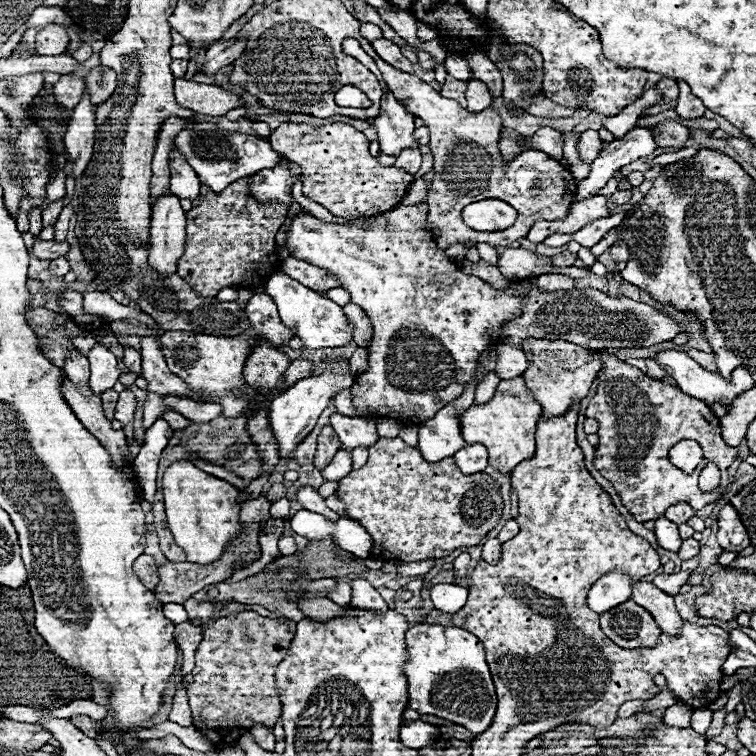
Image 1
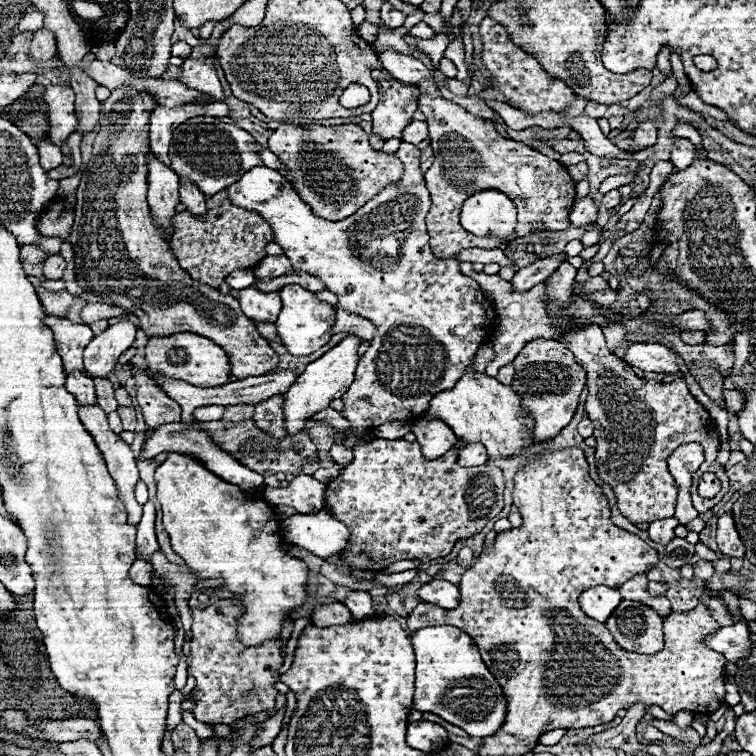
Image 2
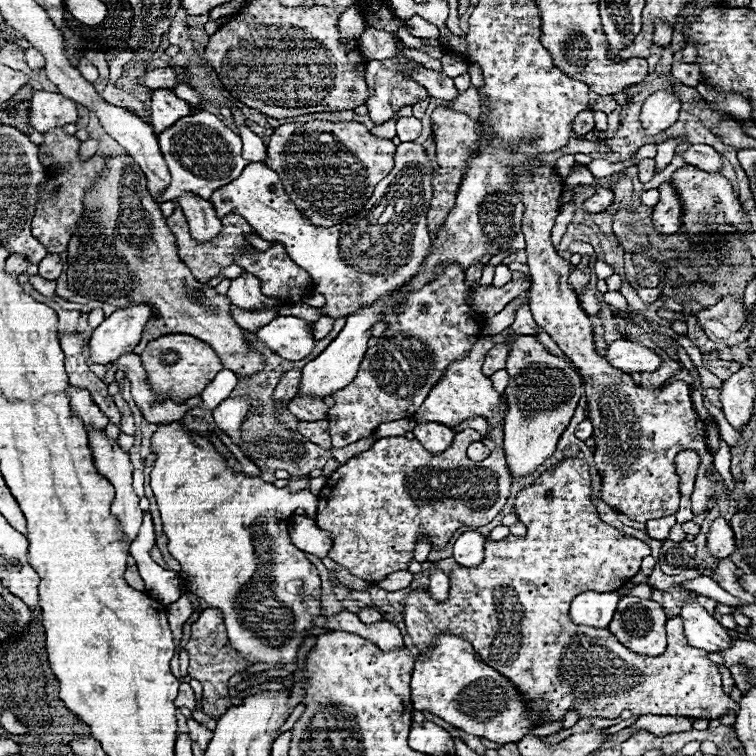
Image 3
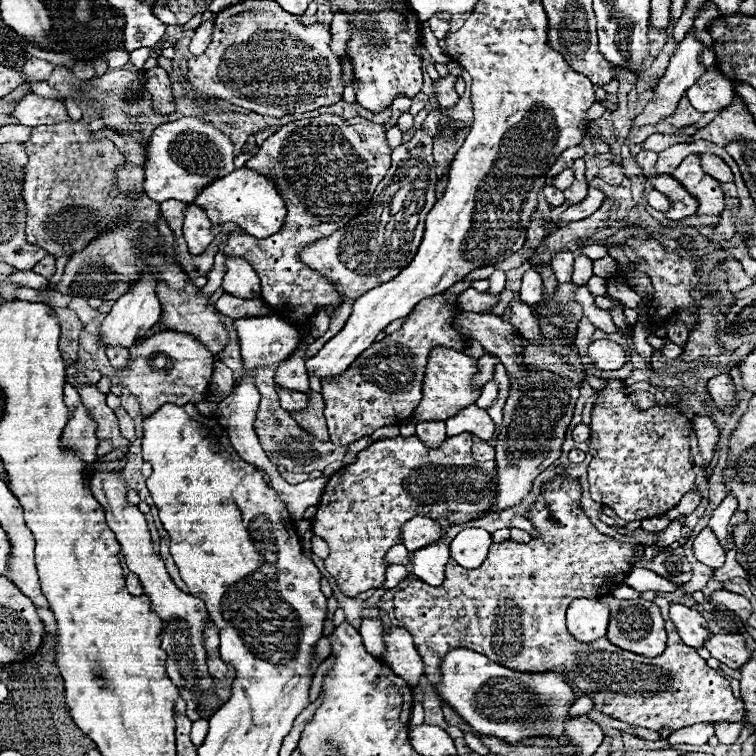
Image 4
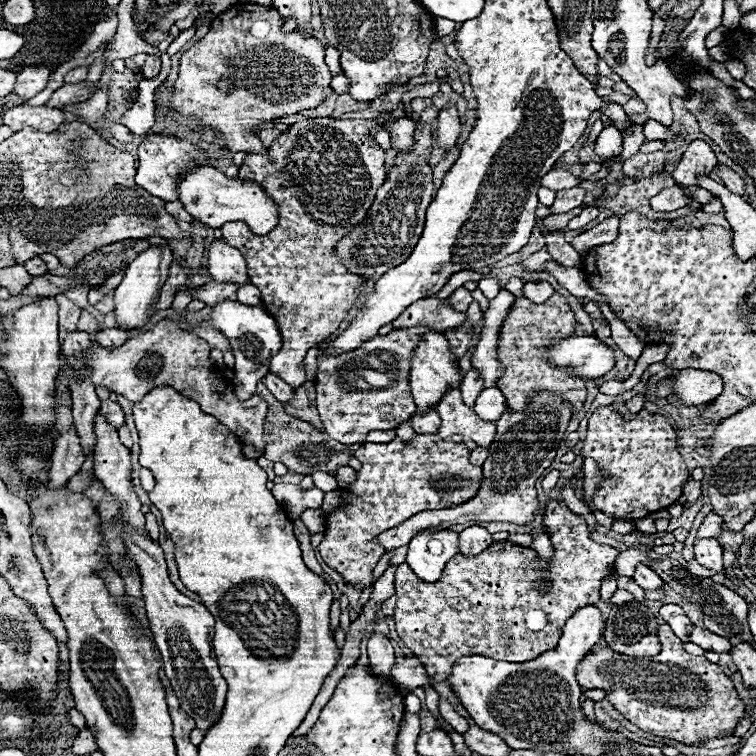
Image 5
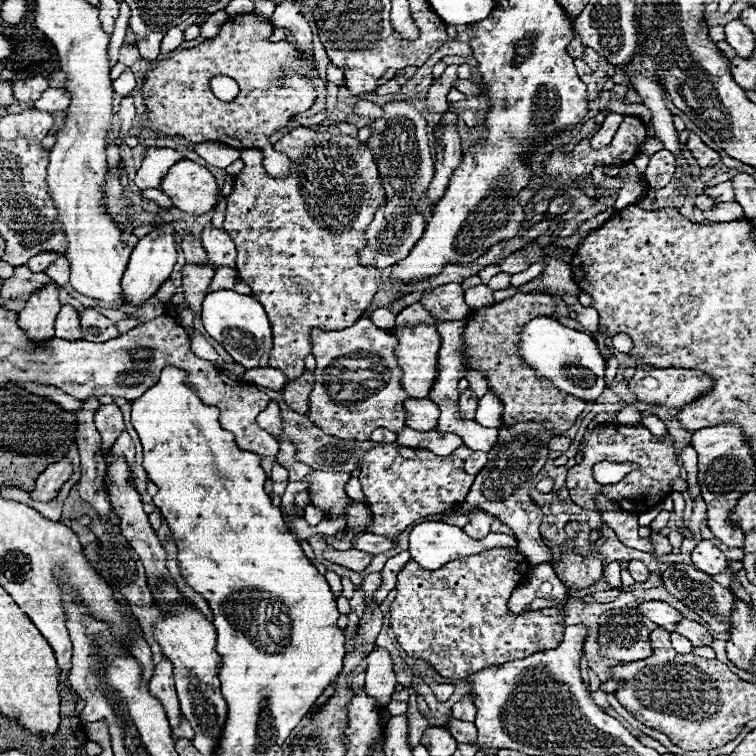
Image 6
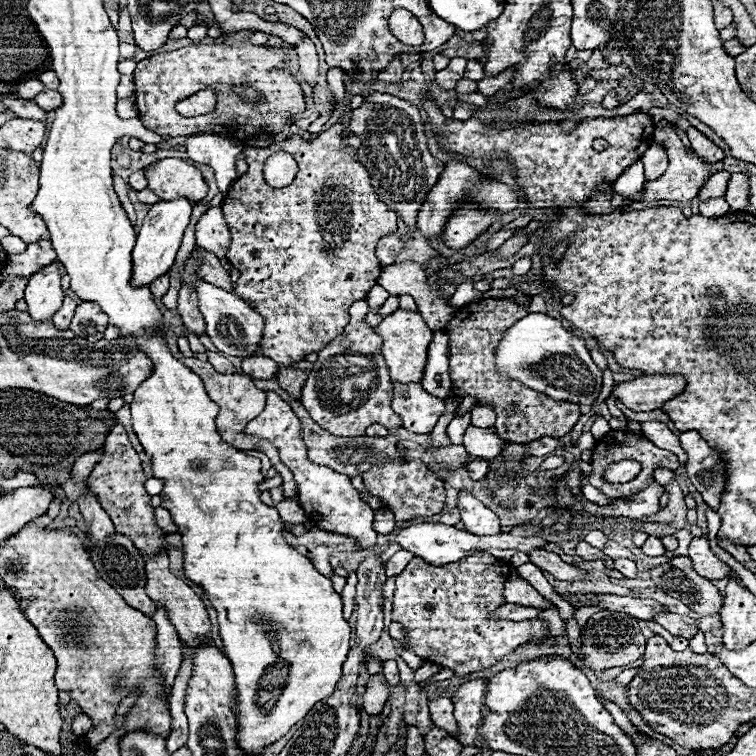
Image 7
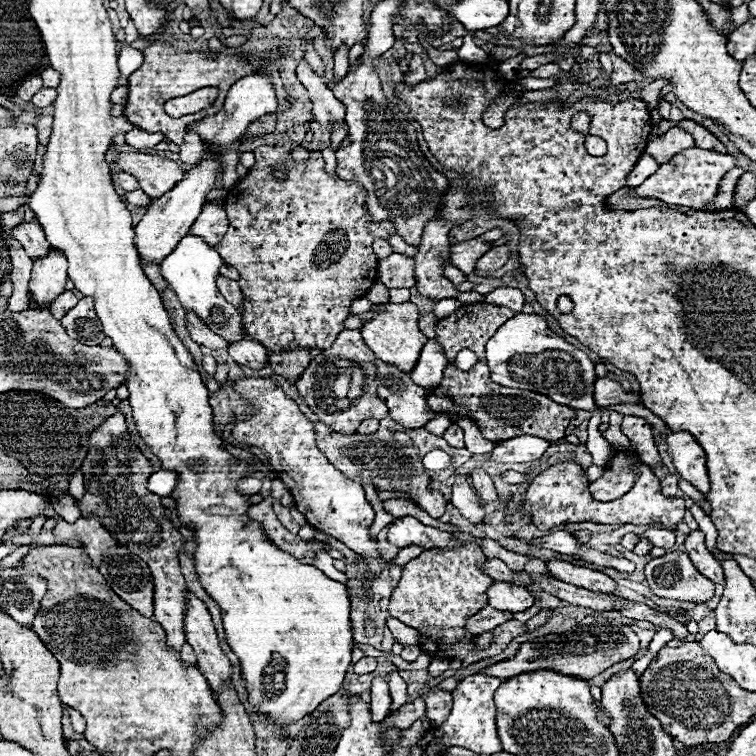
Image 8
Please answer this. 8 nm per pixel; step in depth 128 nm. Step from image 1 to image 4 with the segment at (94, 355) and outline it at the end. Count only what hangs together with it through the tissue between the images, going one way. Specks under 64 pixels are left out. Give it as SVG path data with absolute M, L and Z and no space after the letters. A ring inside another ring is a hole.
M144 270L140 278L134 282L134 286L130 286L130 290L116 300L108 318L102 322L102 328L100 328L102 344L130 348L138 338L142 338L160 320L160 312L162 308L156 296L156 276L152 274L152 270Z

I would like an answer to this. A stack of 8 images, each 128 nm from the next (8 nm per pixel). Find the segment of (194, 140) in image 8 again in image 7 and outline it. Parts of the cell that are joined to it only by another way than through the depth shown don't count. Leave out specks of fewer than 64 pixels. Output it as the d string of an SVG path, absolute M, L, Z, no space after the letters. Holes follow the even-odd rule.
M192 134L186 138L186 152L188 156L194 160L194 162L200 162L200 164L208 164L214 168L214 172L218 174L218 186L220 186L220 192L226 192L230 190L232 182L238 178L236 174L236 160L238 160L238 154L244 150L244 144L242 142L234 142L234 138L222 138L218 134Z

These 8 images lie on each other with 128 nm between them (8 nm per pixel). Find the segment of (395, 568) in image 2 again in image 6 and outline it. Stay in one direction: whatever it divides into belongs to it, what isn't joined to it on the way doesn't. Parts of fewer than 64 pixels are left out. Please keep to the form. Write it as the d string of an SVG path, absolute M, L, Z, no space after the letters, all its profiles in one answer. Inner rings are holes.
M520 422L512 428L500 428L498 442L488 452L488 464L474 478L474 484L472 484L464 504L458 510L448 510L436 518L444 520L452 514L466 514L474 508L484 510L488 514L494 514L498 520L502 520L504 524L508 524L514 530L514 536L518 538L518 552L526 554L530 564L536 566L538 562L550 562L552 550L548 546L544 546L542 536L538 532L538 526L542 522L542 512L530 500L528 488L534 482L532 476L536 476L548 460L548 440L552 436L554 434L552 434L550 426L536 424L536 422ZM358 534L352 536L352 548L356 550L364 550L368 554L382 554L386 550L390 550L394 546L394 538L386 538L386 536L378 536L378 534Z

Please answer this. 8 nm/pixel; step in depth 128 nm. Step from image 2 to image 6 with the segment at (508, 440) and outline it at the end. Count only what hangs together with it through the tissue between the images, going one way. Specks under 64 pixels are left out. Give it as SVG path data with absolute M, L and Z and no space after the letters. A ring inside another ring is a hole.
M434 324L394 326L390 332L398 338L394 356L398 360L398 366L402 368L402 378L400 378L402 388L414 398L426 398L436 378L436 360L438 360L438 346L440 346L440 338L438 332L434 330Z

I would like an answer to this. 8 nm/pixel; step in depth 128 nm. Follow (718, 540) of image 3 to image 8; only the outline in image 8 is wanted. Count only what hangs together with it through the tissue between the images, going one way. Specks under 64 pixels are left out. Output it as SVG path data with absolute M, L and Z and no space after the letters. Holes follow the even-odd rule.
M694 530L688 534L686 542L686 552L692 560L692 564L698 568L698 572L702 572L706 578L710 578L716 584L724 584L724 572L720 562L706 550L704 546L704 534L700 530Z

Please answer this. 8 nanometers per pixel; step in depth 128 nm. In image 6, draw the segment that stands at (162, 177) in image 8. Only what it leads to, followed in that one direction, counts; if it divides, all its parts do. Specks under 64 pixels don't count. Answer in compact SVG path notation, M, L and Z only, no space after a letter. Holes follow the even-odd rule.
M176 162L160 182L162 192L186 214L204 214L218 202L218 186L210 170L192 162Z

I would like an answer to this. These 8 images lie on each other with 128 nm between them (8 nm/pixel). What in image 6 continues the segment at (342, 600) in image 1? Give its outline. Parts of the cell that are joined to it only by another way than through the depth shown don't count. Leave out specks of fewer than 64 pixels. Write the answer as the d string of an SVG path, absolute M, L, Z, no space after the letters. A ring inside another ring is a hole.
M376 648L368 654L368 670L364 692L378 702L380 708L390 704L390 696L396 686L396 676L392 670L392 660L384 648Z

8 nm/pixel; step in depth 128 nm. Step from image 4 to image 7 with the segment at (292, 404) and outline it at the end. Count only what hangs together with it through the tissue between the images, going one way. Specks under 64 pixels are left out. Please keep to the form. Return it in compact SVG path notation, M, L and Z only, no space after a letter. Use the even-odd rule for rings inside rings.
M254 354L254 356L242 358L240 366L242 366L246 376L258 378L258 380L270 380L278 372L278 364L272 362L270 358L266 358L266 356L262 356L262 354Z

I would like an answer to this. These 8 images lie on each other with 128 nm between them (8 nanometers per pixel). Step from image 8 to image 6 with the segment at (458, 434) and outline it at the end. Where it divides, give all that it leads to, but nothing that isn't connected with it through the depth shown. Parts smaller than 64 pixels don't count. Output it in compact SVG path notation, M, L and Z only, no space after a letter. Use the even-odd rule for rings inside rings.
M466 390L462 396L460 396L460 418L466 418L466 420L474 420L474 414L476 414L476 400L470 396L470 390Z

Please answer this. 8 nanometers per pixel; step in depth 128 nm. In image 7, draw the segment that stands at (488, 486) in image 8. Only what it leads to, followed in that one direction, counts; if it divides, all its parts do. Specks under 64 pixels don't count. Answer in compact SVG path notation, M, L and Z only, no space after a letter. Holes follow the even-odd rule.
M474 460L468 464L468 472L470 472L470 478L472 480L482 480L488 472L488 464L486 460Z

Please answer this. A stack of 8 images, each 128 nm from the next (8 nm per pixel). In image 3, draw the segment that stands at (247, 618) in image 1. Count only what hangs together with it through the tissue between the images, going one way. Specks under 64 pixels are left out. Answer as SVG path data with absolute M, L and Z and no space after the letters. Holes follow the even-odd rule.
M206 608L206 610L200 612L200 618L192 624L192 636L190 636L188 644L186 644L186 650L188 650L188 656L190 656L188 674L192 678L200 680L202 686L204 686L202 710L216 720L218 716L222 716L226 712L226 708L232 706L232 698L228 694L228 680L234 674L244 672L250 664L242 658L242 654L238 654L236 650L232 650L228 646L222 614L218 610L214 610L214 608Z

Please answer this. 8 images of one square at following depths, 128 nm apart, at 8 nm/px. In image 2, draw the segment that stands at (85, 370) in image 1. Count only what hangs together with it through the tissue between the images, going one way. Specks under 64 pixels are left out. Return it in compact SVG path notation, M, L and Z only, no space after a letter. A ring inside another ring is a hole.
M72 372L66 376L66 390L76 396L76 400L80 404L96 404L96 394L94 394L94 382L80 374L80 372Z

